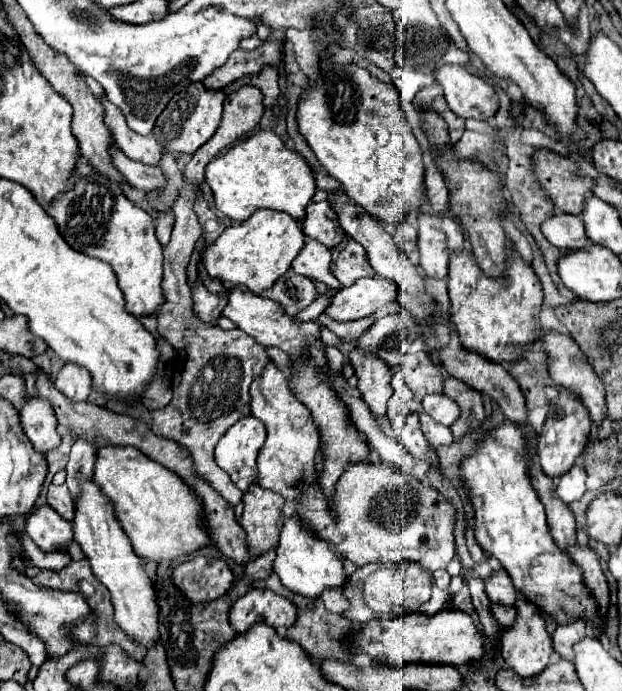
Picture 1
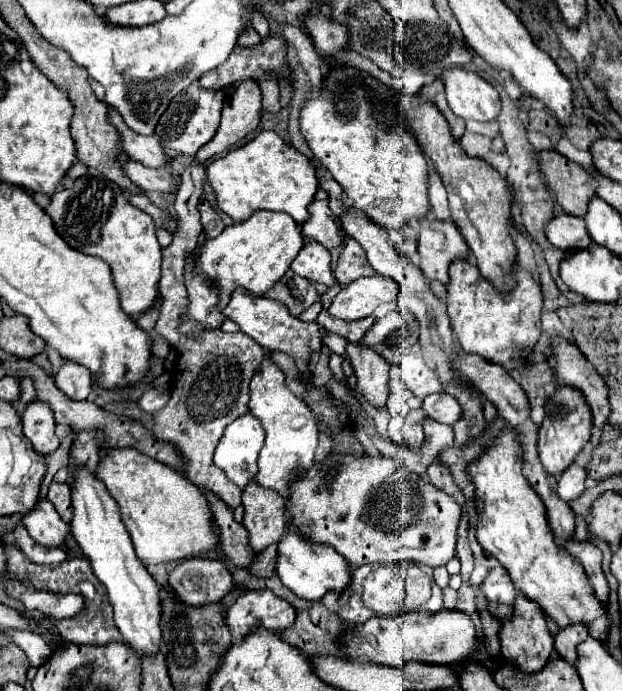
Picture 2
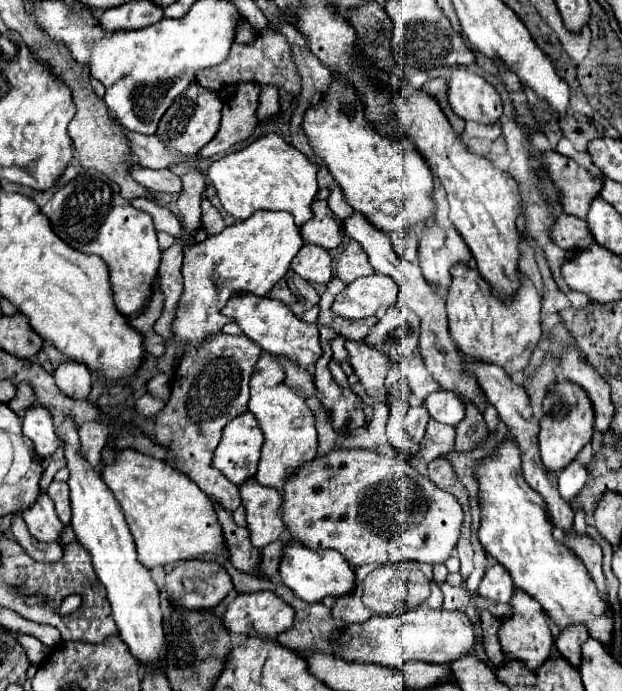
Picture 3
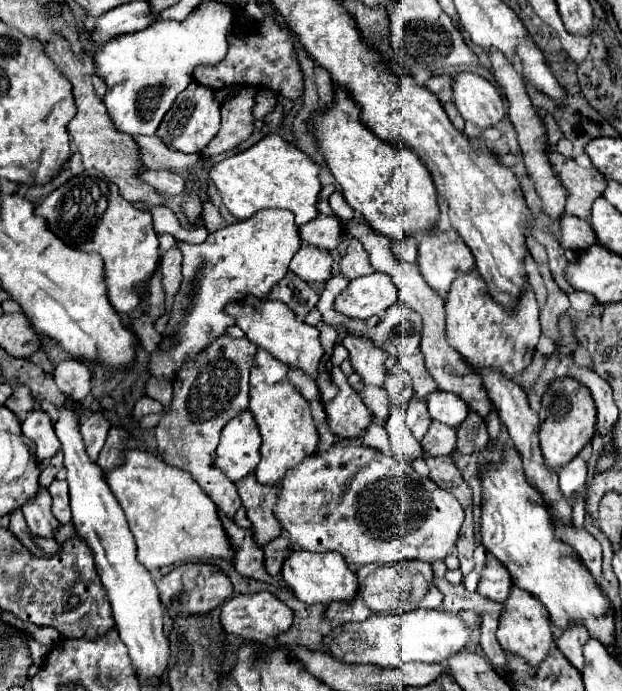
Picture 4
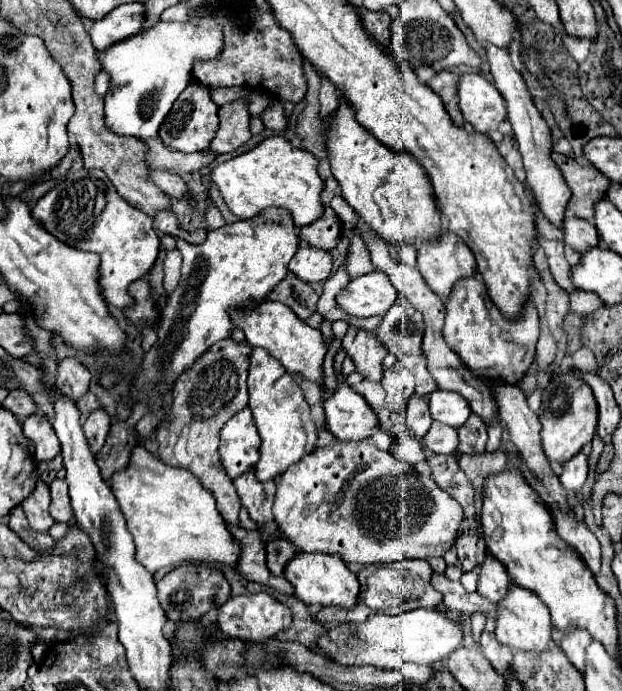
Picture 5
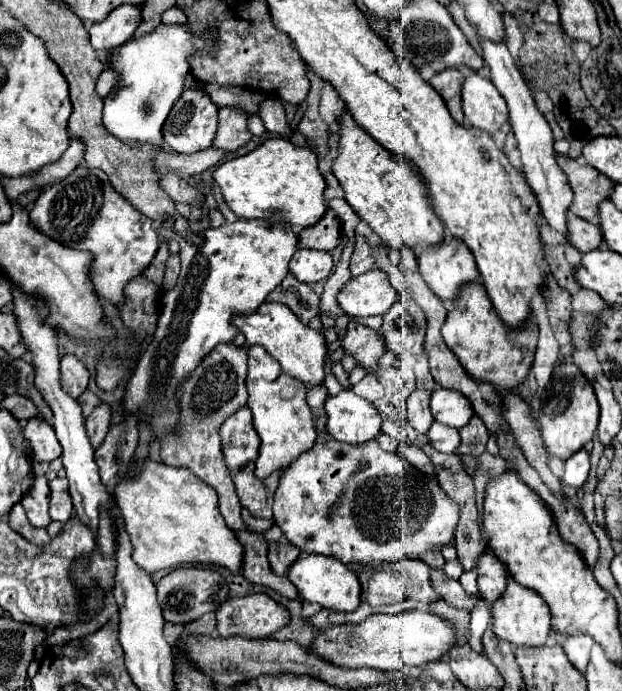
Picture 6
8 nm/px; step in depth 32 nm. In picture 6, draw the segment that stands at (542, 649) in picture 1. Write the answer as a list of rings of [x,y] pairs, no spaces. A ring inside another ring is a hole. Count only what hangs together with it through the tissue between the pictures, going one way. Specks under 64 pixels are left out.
[[[510,578],[504,596],[494,602],[492,614],[494,614],[492,616],[494,634],[500,640],[506,640],[512,646],[522,646],[522,648],[532,648],[532,646],[542,648],[542,646],[546,646],[546,640],[550,636],[550,610],[546,606],[546,602],[534,590],[520,586]]]

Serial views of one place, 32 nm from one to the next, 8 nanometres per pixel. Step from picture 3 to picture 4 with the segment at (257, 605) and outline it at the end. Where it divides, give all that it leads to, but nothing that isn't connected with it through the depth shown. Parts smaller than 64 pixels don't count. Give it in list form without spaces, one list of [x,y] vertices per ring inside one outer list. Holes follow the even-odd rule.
[[[256,592],[256,594],[238,594],[232,600],[228,600],[222,608],[220,622],[226,634],[236,634],[246,640],[268,644],[268,642],[274,642],[274,638],[280,632],[292,626],[292,618],[294,618],[294,612],[282,600],[278,600],[272,592]]]

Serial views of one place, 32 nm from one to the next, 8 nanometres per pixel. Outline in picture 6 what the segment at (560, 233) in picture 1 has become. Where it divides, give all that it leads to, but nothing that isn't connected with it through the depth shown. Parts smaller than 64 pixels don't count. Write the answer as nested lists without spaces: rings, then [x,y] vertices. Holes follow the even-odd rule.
[[[578,216],[568,218],[568,244],[574,246],[578,252],[590,252],[592,248],[598,248],[602,244],[600,240],[600,230],[596,224],[582,220]]]

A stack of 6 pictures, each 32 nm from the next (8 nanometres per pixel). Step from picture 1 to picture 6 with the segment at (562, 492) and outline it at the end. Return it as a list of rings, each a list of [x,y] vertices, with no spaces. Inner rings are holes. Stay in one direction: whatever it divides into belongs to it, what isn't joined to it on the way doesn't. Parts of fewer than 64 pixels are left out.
[[[582,448],[580,452],[576,452],[576,456],[568,458],[564,462],[564,466],[566,466],[566,470],[564,470],[562,482],[568,484],[568,486],[574,486],[574,488],[580,488],[586,482],[588,472],[590,472],[590,456]]]

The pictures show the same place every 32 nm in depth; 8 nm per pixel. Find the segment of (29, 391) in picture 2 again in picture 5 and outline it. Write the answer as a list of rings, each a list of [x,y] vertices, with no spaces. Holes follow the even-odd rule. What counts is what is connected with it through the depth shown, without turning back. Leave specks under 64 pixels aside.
[[[22,388],[12,390],[12,392],[8,394],[8,398],[4,400],[4,408],[12,410],[12,414],[14,414],[20,422],[24,422],[28,414],[34,414],[34,412],[38,410],[38,406],[36,406],[34,400],[30,398],[30,394],[28,394],[26,390],[22,390]]]

